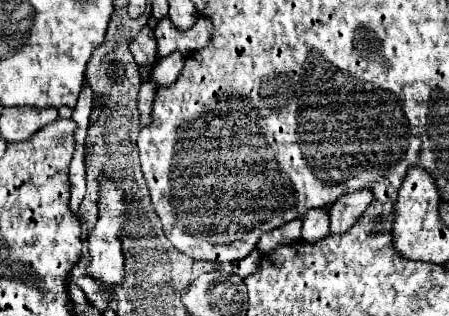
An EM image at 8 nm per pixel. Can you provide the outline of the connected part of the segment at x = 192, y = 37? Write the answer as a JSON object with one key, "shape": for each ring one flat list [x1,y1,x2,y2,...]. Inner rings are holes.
{"shape":[[163,16,155,28,155,38,159,46,159,56,167,56,171,52,181,52,183,56,191,54,193,50,203,48,209,44,213,24,209,18,199,16,196,24,189,30,179,30,169,16]]}

